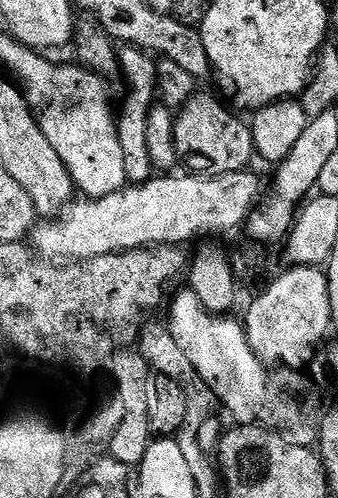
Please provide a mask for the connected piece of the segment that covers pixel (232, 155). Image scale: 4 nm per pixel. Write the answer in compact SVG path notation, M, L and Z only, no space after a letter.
M194 97L189 100L188 104L176 112L173 121L173 133L175 135L177 157L182 164L186 163L189 166L186 168L192 174L222 175L223 173L235 173L236 171L246 170L250 166L249 162L254 162L253 134L249 128L249 123L246 120L241 120L237 115L232 115L232 113L237 113L230 110L224 102L221 103L204 103L200 97Z

